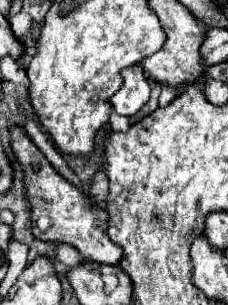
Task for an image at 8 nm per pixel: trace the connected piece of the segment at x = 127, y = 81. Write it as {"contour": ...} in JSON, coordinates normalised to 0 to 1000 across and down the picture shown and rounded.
{"contour":[[[570,213],[535,233],[535,259],[544,279],[535,292],[491,318],[491,344],[500,364],[518,377],[553,377],[579,384],[588,370],[605,370],[605,357],[649,331],[658,318],[658,285],[649,266],[623,239],[614,213]]]}

